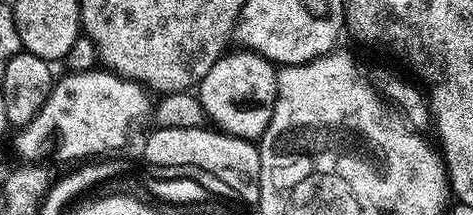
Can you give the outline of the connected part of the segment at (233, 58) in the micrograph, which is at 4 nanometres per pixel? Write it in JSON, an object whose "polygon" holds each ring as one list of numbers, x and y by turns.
{"polygon":[[228,51,209,67,209,75,201,79,197,86,197,96,201,107,205,107,207,120,214,128,240,137,246,141,258,142,269,127,277,95,277,69,260,53,250,51]]}

